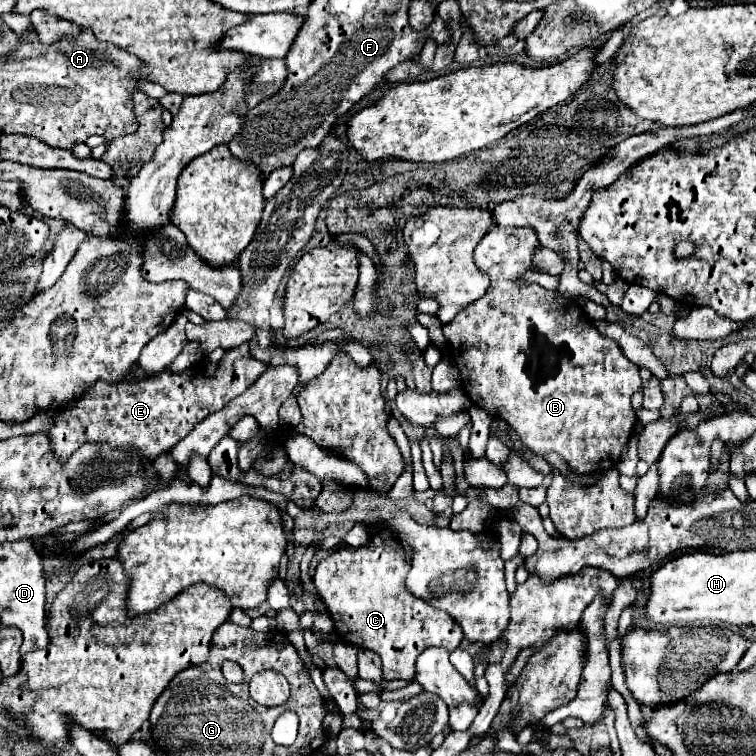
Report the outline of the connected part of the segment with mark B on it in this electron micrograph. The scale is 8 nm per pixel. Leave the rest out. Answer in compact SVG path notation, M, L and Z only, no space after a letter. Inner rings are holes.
M491 226L487 230L487 234L481 238L481 242L477 244L475 248L475 264L477 268L489 276L491 284L485 292L483 298L479 298L473 306L469 306L469 310L463 310L461 314L457 314L457 318L451 322L451 324L445 324L443 326L443 336L447 338L449 346L451 346L451 356L453 356L453 362L457 364L459 372L461 372L461 384L463 388L467 390L471 402L479 408L483 408L487 414L495 416L495 418L501 418L505 420L507 424L511 424L515 428L515 432L519 434L519 438L523 440L523 444L535 452L537 456L545 456L549 452L557 452L563 460L569 462L571 468L575 468L577 472L581 474L591 474L591 472L603 472L603 470L609 470L609 468L615 468L617 462L619 462L619 456L625 448L625 444L629 442L631 434L633 434L633 428L635 428L635 422L637 422L637 416L631 408L631 396L633 392L637 392L641 388L641 376L639 376L639 366L635 366L633 362L629 362L621 348L617 346L615 340L611 338L605 338L603 334L599 334L599 330L591 324L589 316L585 314L585 310L571 298L565 298L561 296L559 292L551 292L551 290L545 290L543 286L531 282L531 284L519 284L519 280L535 270L533 266L533 258L535 258L535 252L539 248L539 238L537 238L537 232L533 232L531 228L501 228L501 226Z

